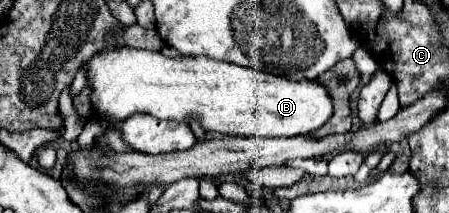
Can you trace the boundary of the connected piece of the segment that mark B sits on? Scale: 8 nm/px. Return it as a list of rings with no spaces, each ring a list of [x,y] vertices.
[[[116,47],[88,59],[86,77],[92,85],[92,107],[108,121],[122,121],[134,113],[150,113],[158,119],[176,121],[188,121],[198,115],[202,119],[202,127],[214,133],[242,137],[296,137],[318,131],[334,113],[332,95],[318,79],[290,79],[208,57],[168,59],[162,53],[146,49]]]

